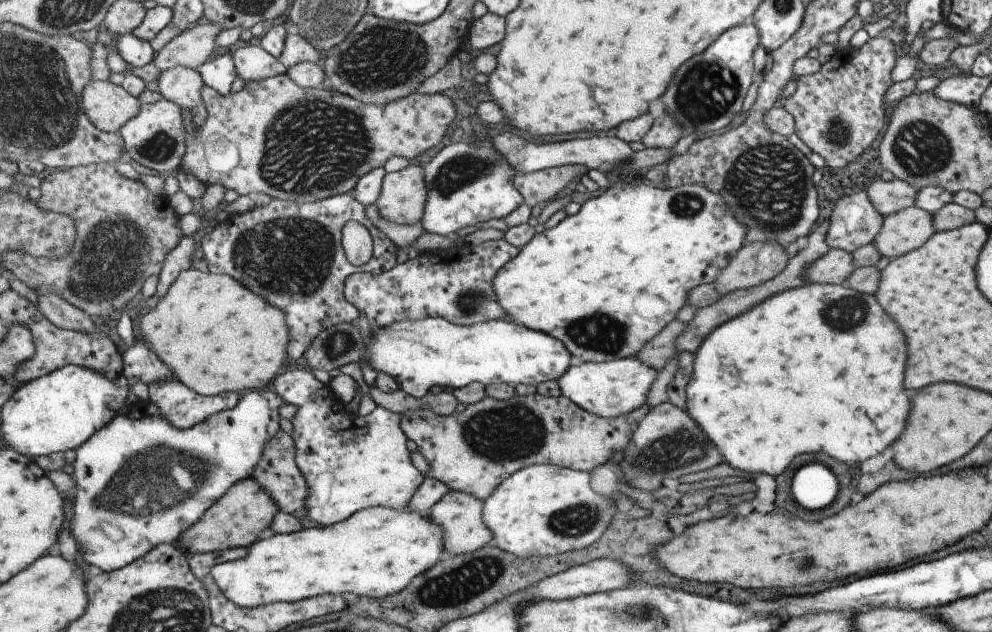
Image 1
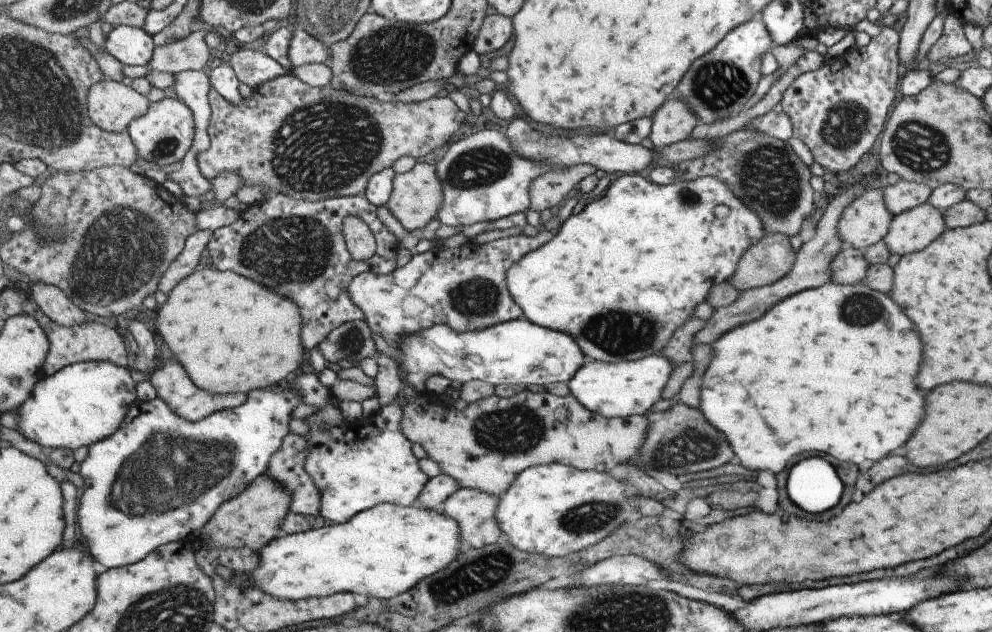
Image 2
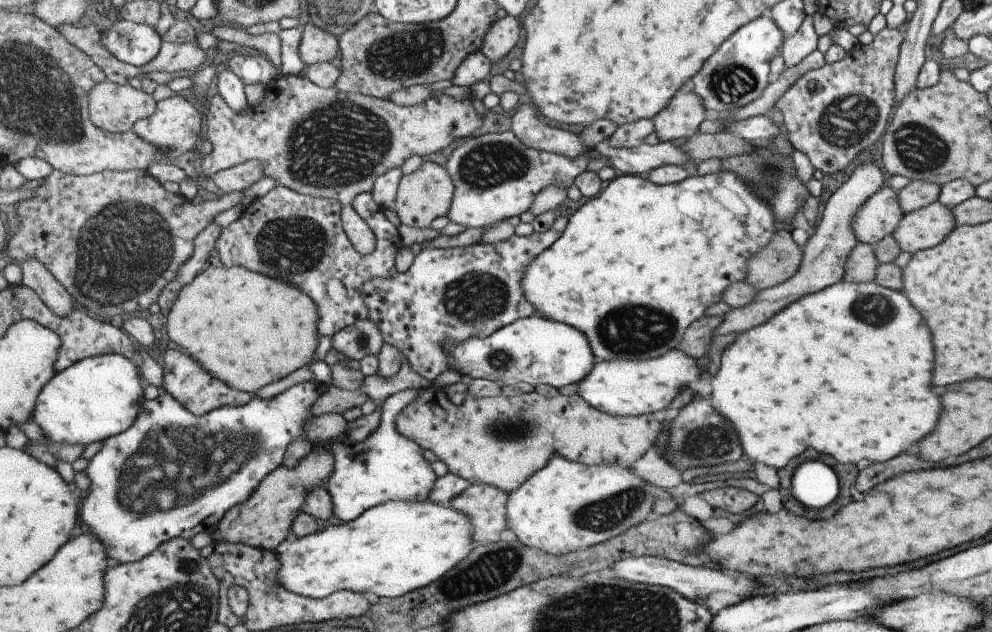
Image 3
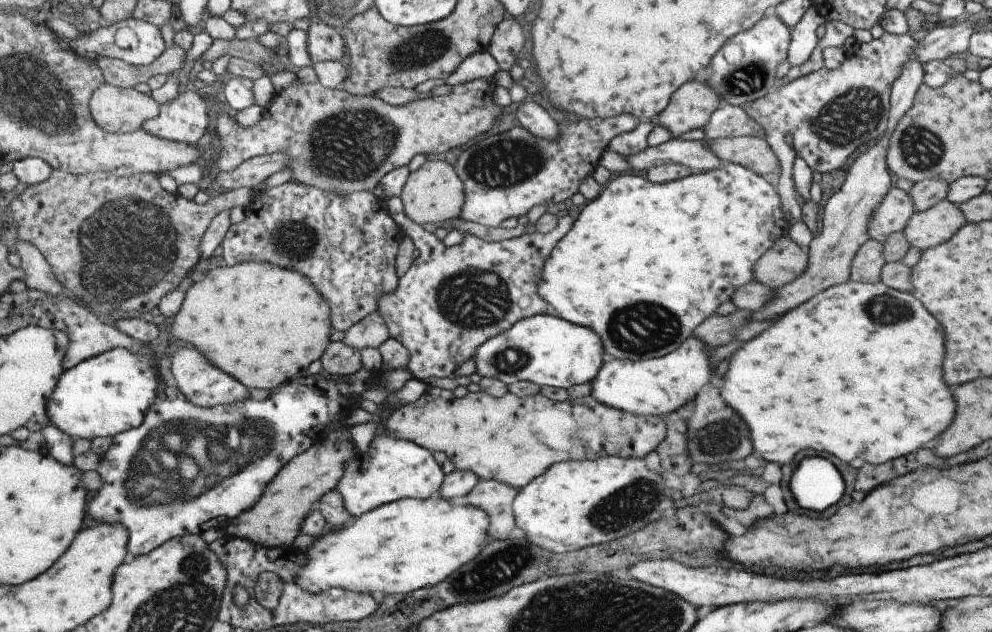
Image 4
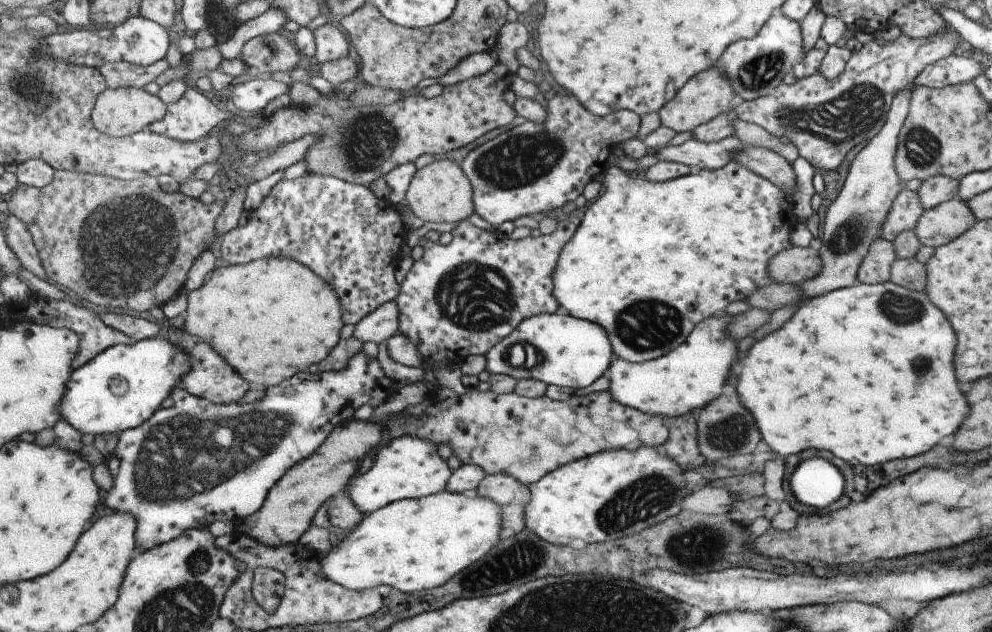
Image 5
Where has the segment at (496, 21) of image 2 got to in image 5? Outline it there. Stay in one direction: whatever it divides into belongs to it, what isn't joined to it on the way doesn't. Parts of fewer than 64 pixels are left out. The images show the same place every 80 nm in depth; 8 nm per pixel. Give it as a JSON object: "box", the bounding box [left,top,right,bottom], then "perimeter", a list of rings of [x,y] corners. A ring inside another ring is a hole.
{"box":[494,22,530,74],"perimeter":[[[507,22],[500,30],[499,49],[495,48],[494,52],[499,56],[499,60],[509,66],[511,72],[515,74],[519,70],[519,62],[517,62],[517,50],[521,46],[529,44],[530,35],[529,22]]]}

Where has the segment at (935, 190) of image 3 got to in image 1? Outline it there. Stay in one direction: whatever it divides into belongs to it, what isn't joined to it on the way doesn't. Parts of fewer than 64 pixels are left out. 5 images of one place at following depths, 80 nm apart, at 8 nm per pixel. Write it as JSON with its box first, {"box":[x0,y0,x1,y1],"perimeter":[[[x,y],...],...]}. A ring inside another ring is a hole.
{"box":[866,179,919,216],"perimeter":[[[899,179],[876,181],[866,188],[866,195],[877,212],[883,216],[913,206],[919,189]]]}

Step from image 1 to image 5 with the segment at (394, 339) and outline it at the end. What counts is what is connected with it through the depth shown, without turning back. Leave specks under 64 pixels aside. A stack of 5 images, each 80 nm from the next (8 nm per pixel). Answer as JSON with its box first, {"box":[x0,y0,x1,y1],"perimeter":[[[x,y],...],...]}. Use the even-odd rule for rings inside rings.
{"box":[485,310,613,389],"perimeter":[[[559,310],[523,321],[513,334],[498,342],[485,356],[487,372],[491,375],[511,375],[519,381],[534,378],[547,385],[577,389],[589,386],[607,372],[613,354],[609,337],[602,326]]]}

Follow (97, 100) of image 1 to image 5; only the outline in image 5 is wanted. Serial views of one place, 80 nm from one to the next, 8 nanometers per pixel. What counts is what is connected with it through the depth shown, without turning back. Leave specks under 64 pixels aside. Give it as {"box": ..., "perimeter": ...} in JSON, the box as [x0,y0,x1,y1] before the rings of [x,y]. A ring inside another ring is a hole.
{"box":[93,87,168,137],"perimeter":[[[123,87],[120,89],[105,89],[98,96],[98,101],[96,102],[93,119],[94,125],[104,134],[111,137],[128,137],[145,129],[149,128],[154,124],[155,121],[162,121],[167,114],[168,105],[163,102],[162,98],[158,98],[157,95],[149,94],[147,90],[140,89],[137,87]]]}

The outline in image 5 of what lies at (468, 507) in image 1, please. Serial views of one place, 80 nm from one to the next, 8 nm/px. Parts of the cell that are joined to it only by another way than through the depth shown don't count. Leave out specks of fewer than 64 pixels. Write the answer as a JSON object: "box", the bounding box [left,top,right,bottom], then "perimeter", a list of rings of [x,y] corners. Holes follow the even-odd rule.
{"box":[477,473,532,533],"perimeter":[[[495,473],[487,475],[479,485],[477,492],[484,497],[496,500],[504,510],[504,527],[510,527],[515,533],[522,533],[529,529],[526,526],[526,506],[532,499],[531,485],[523,484],[509,473]]]}

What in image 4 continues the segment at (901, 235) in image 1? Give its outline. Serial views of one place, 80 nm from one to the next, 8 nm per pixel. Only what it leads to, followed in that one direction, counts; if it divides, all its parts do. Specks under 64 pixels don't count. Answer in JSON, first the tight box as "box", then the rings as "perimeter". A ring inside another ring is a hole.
{"box":[902,199,965,250],"perimeter":[[[943,199],[927,210],[915,211],[902,233],[910,246],[924,250],[949,240],[965,223],[959,207]]]}

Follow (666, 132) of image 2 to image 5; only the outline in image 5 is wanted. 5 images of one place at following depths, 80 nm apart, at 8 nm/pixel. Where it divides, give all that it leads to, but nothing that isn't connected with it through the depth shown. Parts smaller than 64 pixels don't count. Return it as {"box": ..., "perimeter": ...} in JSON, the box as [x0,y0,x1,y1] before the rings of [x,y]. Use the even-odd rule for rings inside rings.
{"box":[635,68,738,140],"perimeter":[[[709,68],[705,72],[695,74],[691,80],[675,93],[675,96],[668,100],[658,112],[647,113],[640,116],[640,127],[635,138],[643,140],[647,134],[653,132],[661,125],[677,132],[691,132],[696,126],[709,122],[721,113],[733,111],[738,98],[733,92],[731,82],[717,68]]]}

